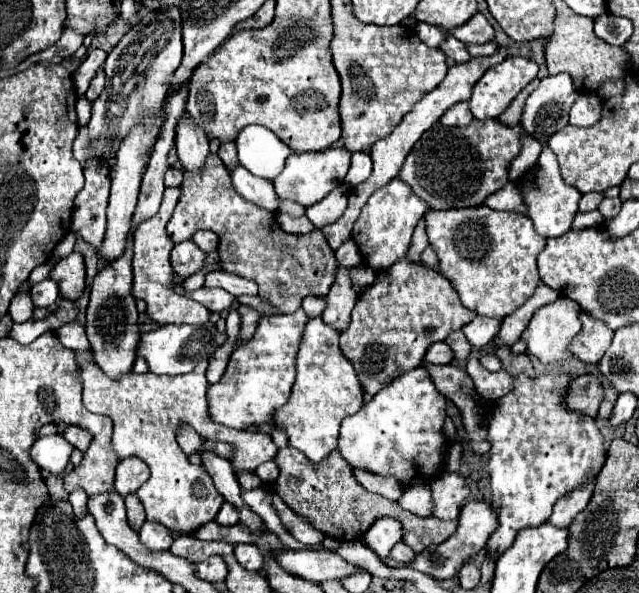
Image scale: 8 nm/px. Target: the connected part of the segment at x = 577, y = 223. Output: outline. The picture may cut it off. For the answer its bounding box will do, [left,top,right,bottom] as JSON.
[573,210,603,230]

